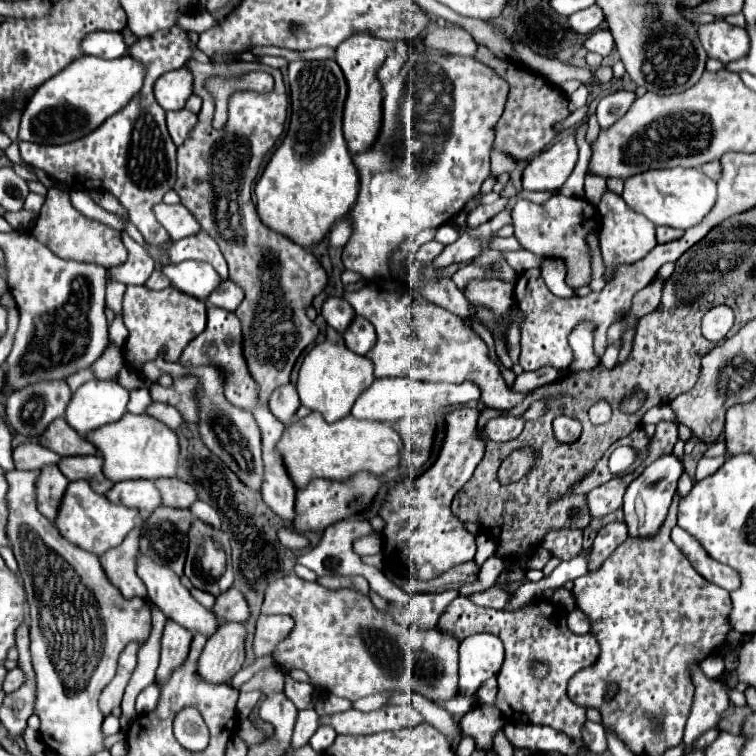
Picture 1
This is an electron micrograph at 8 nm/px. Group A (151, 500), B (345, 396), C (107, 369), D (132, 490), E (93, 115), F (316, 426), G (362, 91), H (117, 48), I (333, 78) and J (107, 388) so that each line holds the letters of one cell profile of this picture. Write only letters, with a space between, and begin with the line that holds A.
A D
B
C
E
F
G
H
I
J

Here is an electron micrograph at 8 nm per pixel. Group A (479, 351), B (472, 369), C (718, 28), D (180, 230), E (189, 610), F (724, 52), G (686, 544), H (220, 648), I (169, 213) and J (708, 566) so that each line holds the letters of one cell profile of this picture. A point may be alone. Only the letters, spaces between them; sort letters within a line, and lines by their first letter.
A B
C F
D I
E
G J
H

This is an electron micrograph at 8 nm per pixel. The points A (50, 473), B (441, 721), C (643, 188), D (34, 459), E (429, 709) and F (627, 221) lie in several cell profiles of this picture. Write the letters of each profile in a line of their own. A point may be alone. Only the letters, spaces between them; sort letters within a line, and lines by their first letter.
A
B E
C
D
F

